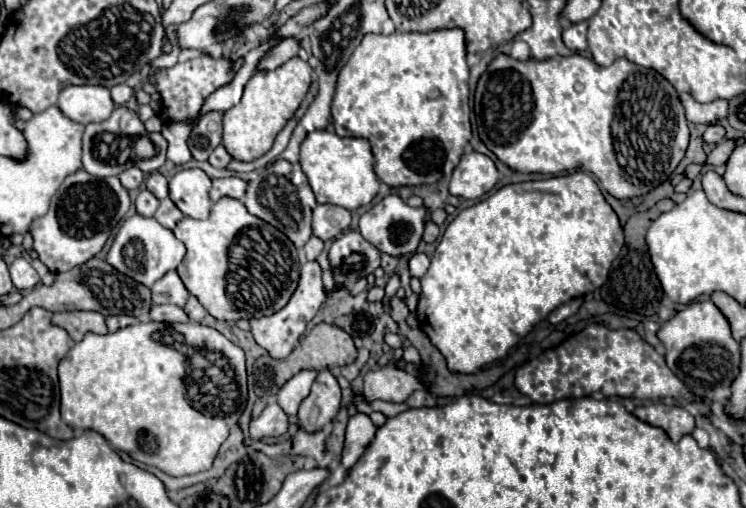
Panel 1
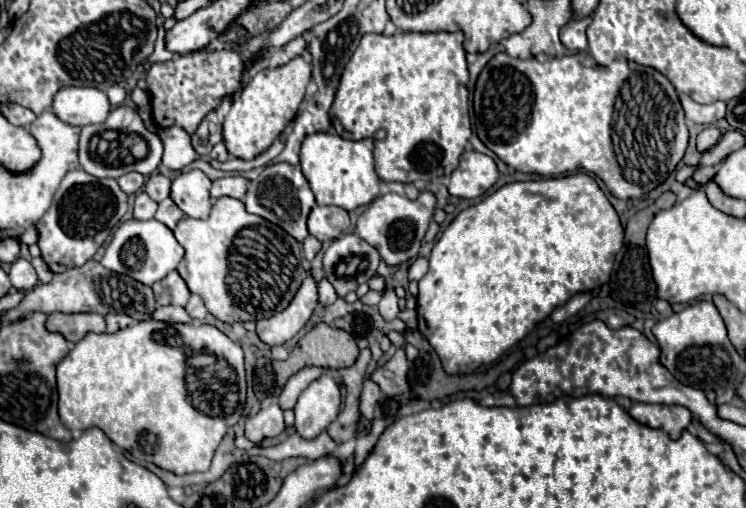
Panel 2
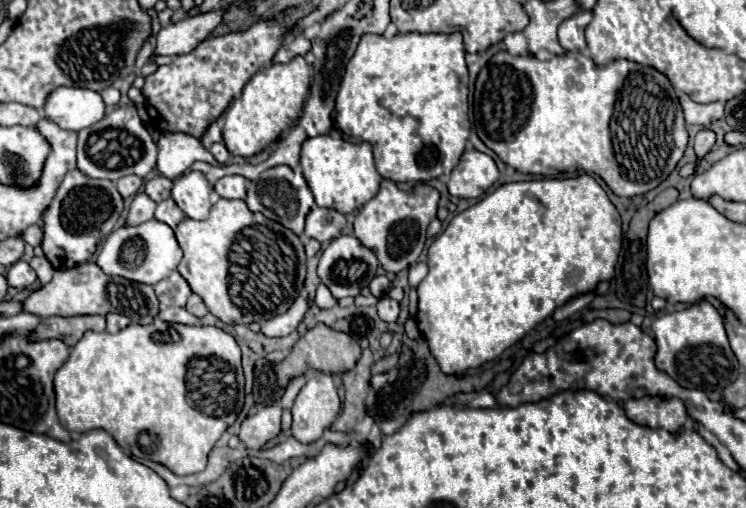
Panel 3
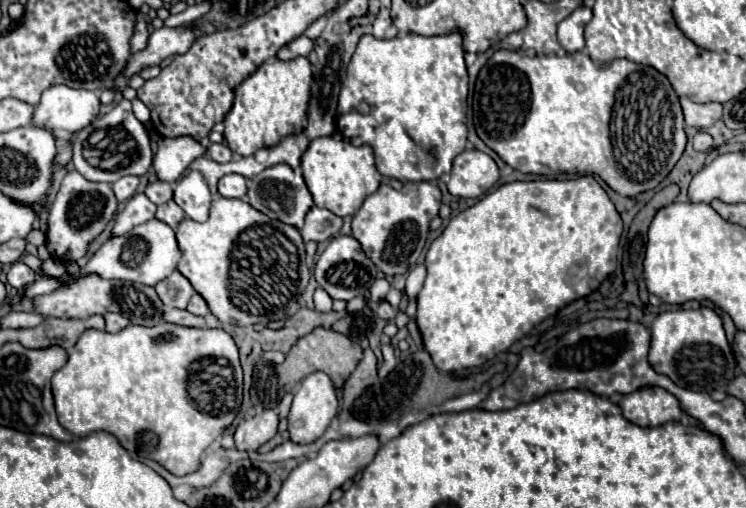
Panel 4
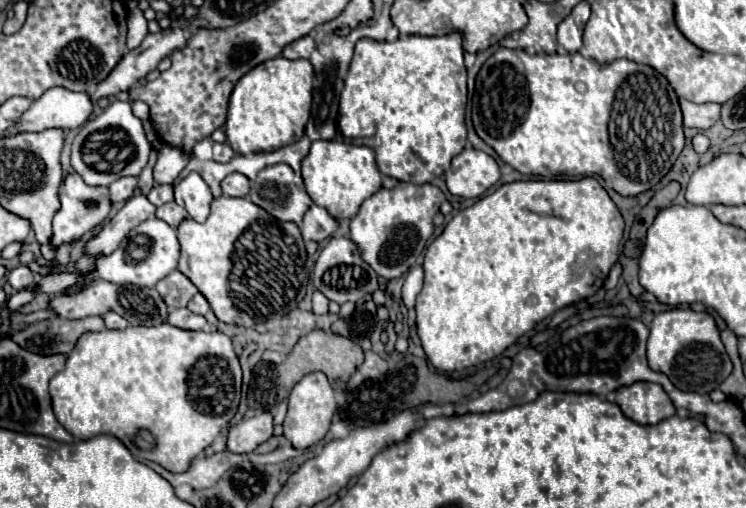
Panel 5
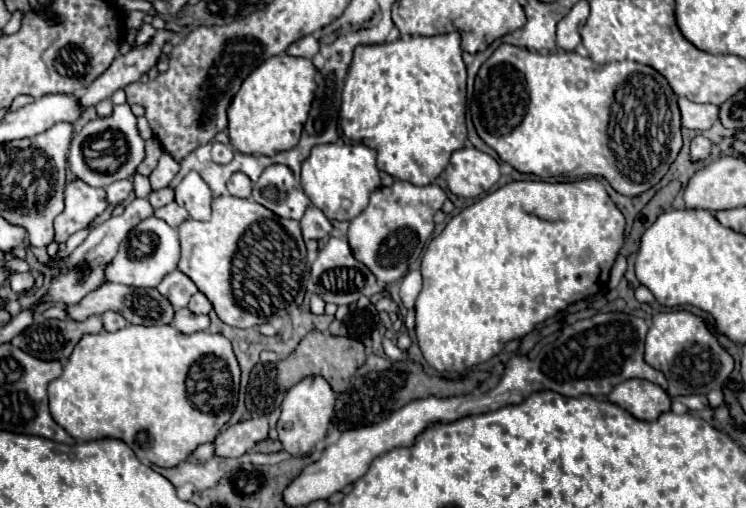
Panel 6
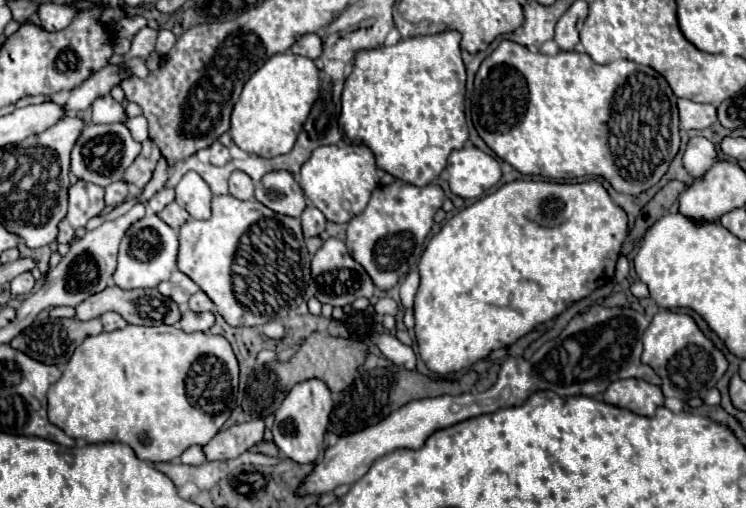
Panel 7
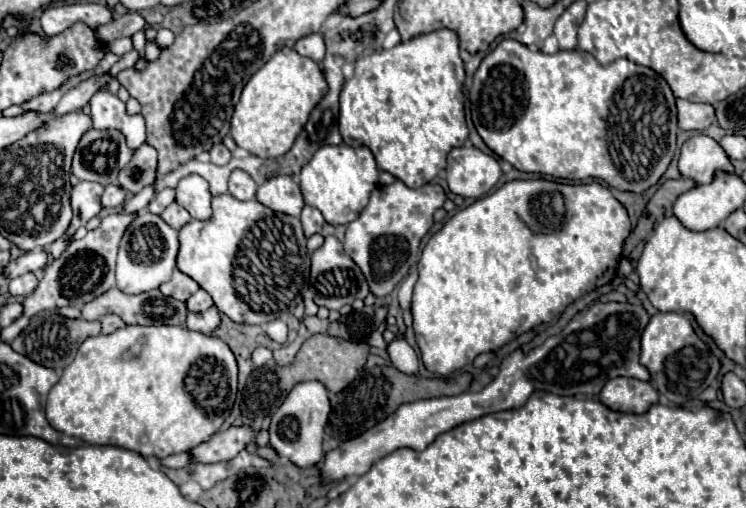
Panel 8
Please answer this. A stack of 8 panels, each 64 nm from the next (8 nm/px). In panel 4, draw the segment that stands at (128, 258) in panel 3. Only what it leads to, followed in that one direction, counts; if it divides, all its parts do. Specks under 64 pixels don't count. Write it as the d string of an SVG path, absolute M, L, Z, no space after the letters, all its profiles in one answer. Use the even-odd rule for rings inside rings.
M152 218L150 222L140 224L122 236L108 238L82 270L75 262L65 262L64 267L74 276L84 274L84 272L96 272L102 278L130 280L130 282L154 286L156 282L168 278L168 274L172 274L176 270L180 256L182 256L182 252L178 248L174 230L170 226L164 226L164 222Z

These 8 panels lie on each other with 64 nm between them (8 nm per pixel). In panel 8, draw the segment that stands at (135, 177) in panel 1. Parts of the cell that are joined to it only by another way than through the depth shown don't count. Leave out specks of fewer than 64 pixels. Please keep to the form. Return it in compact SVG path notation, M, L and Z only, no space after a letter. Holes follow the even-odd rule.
M110 184L110 186L106 186L106 190L102 194L102 206L106 206L106 208L120 208L126 202L126 196L128 196L128 192L122 186Z

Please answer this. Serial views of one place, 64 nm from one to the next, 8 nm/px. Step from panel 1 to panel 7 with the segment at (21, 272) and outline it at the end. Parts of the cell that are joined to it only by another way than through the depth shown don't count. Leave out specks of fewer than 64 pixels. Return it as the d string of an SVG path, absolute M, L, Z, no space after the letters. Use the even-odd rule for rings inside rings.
M24 272L24 274L20 274L20 276L16 276L12 282L10 282L10 290L12 290L12 294L28 294L32 288L34 288L34 284L36 284L36 280L34 280L34 276L30 274L30 272Z

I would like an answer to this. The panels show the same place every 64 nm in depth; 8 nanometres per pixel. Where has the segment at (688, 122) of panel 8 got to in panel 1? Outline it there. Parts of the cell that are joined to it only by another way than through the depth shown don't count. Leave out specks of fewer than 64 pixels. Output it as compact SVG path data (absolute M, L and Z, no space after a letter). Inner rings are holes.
M682 92L680 102L686 110L688 122L714 124L714 122L726 118L726 114L728 114L728 100L714 100L714 102L708 102L708 104L700 104L690 94Z

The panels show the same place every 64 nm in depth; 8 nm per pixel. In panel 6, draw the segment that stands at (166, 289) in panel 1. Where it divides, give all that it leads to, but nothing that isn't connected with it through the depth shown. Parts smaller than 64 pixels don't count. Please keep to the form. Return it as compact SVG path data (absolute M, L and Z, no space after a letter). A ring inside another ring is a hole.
M180 270L170 272L156 288L158 288L158 292L160 292L164 298L170 300L170 304L172 304L176 310L186 308L188 302L190 302L190 298L198 292L196 284L194 284L186 274L182 274Z

